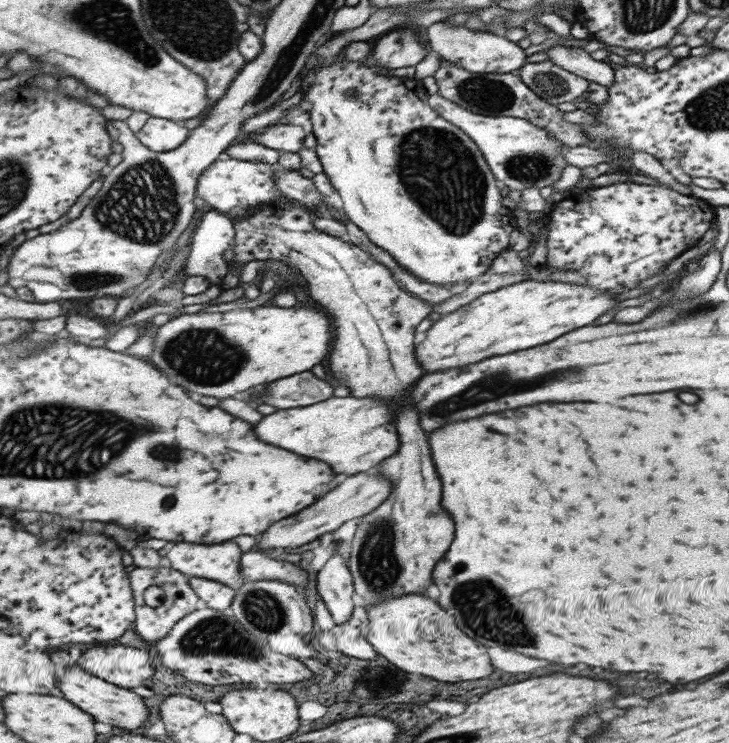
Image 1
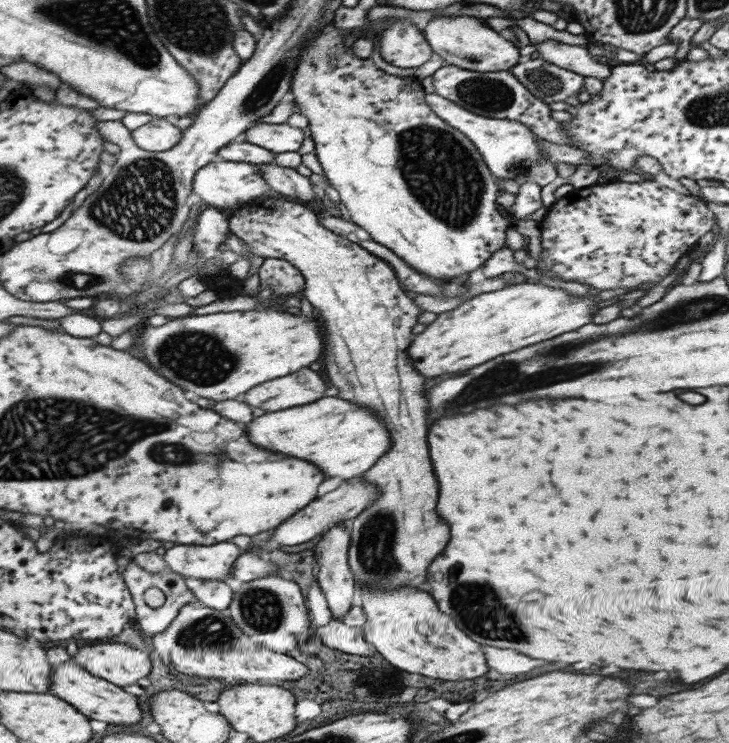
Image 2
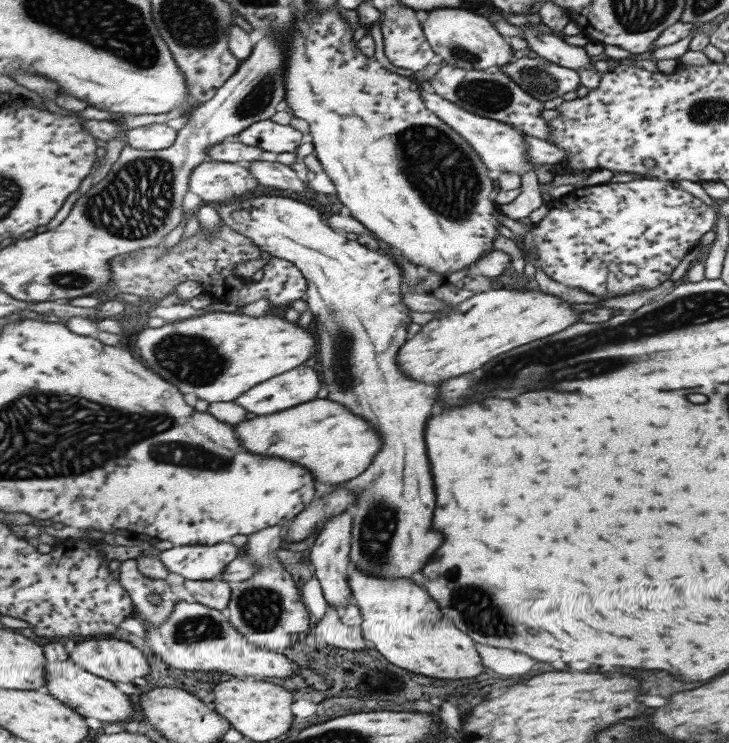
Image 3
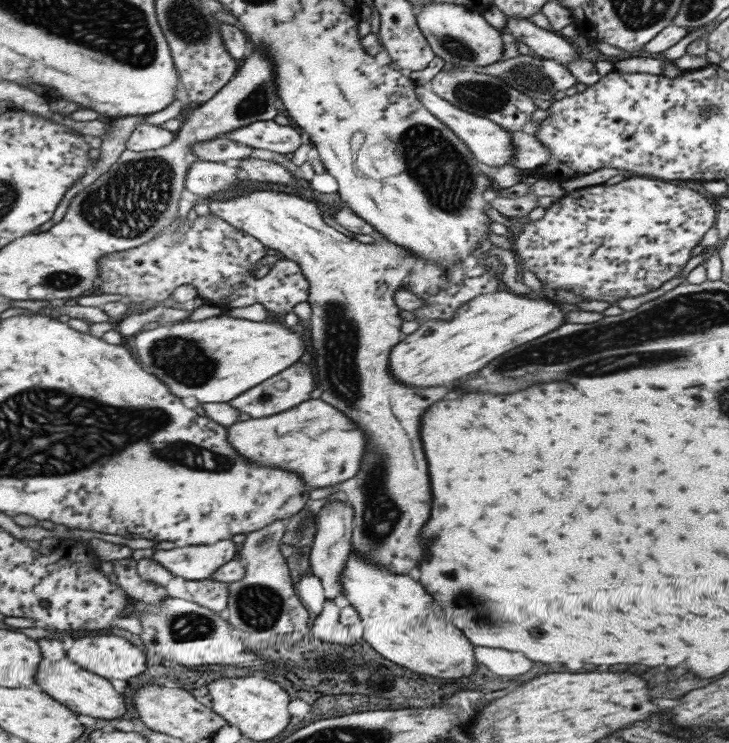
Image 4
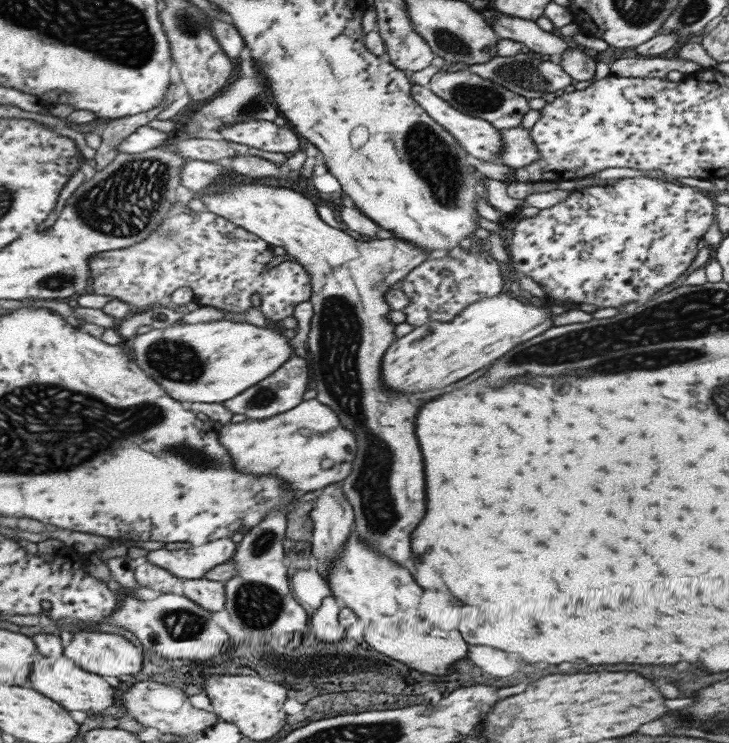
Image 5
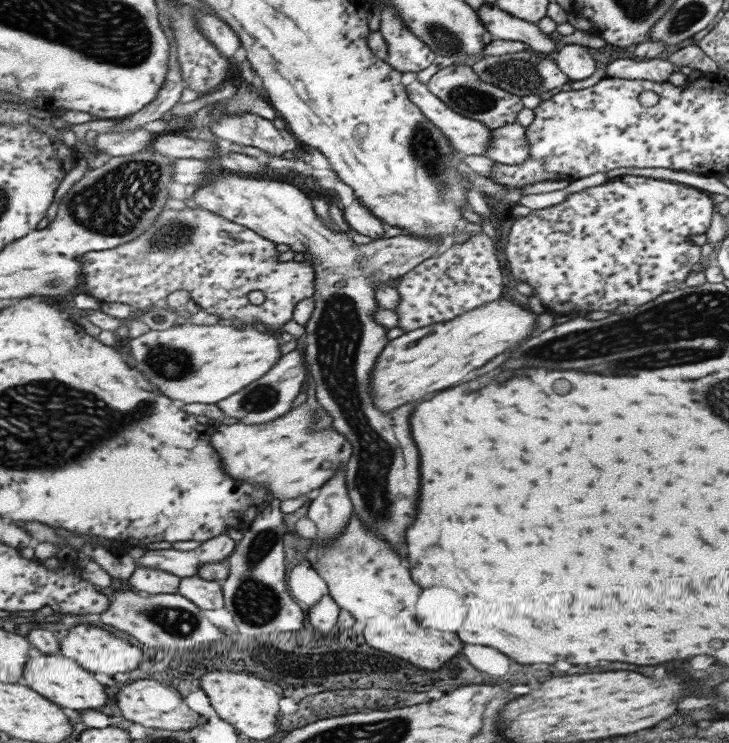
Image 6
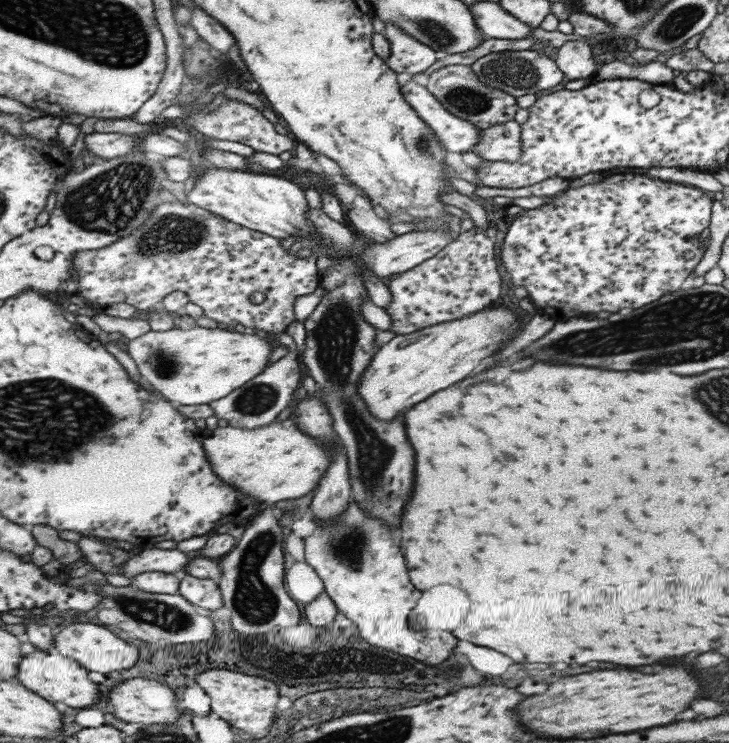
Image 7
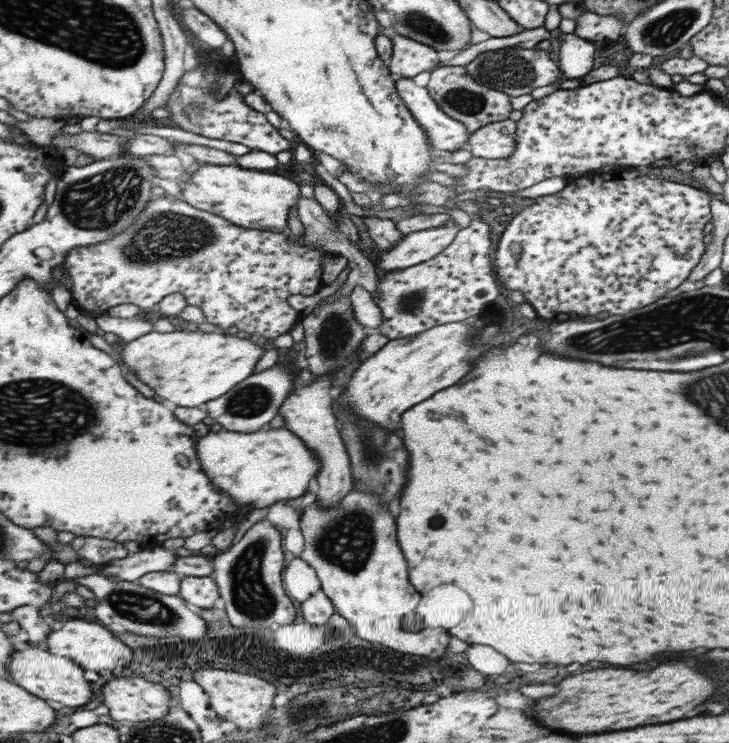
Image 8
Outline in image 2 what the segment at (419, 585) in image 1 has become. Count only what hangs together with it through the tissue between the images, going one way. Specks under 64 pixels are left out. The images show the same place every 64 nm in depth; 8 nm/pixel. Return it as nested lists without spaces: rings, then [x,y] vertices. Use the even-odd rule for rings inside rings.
[[[268,198],[259,202],[249,200],[241,206],[222,212],[226,214],[230,232],[249,248],[250,256],[281,259],[301,273],[304,288],[300,296],[307,299],[313,308],[313,314],[319,314],[325,328],[323,362],[329,384],[338,390],[335,397],[371,409],[383,421],[391,437],[389,450],[369,470],[359,475],[359,479],[365,479],[379,489],[379,498],[375,498],[375,502],[371,502],[351,519],[347,562],[354,583],[363,589],[383,591],[407,587],[407,584],[409,588],[419,586],[421,582],[425,582],[429,558],[433,560],[435,556],[439,556],[449,540],[449,526],[435,514],[437,482],[425,444],[427,402],[421,392],[421,384],[425,378],[417,374],[407,355],[407,346],[411,344],[413,337],[411,328],[417,324],[421,309],[413,303],[410,294],[397,281],[389,264],[357,243],[349,242],[323,228],[313,210],[305,204]]]

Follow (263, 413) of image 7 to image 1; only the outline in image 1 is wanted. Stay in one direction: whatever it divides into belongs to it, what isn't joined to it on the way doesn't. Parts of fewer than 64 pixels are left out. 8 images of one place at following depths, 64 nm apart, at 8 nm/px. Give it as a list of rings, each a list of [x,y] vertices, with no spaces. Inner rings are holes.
[[[310,370],[275,380],[269,386],[269,396],[263,400],[275,408],[301,408],[333,397],[333,387],[315,377]]]

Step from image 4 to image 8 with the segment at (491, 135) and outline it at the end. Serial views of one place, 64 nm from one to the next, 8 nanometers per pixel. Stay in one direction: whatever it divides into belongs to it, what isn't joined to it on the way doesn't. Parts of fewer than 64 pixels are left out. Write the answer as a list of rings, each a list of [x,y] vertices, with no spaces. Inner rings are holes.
[[[405,77],[397,79],[394,83],[399,99],[421,126],[431,148],[451,153],[466,147],[465,142],[469,135],[465,126],[447,117],[430,98],[426,87],[416,86],[411,79]]]

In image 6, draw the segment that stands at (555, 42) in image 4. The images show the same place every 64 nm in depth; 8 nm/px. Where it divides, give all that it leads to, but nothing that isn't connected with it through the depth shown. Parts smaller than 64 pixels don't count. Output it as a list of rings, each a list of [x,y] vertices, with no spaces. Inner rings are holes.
[[[494,3],[483,4],[475,9],[481,25],[487,29],[487,33],[493,39],[513,40],[523,42],[533,51],[541,55],[552,55],[559,49],[561,44],[555,43],[548,34],[539,30],[536,23],[515,18],[503,10],[499,10]]]

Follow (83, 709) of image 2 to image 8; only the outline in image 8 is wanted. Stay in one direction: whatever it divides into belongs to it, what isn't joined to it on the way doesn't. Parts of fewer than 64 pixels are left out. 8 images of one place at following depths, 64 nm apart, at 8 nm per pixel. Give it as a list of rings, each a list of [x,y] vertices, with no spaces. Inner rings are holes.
[[[30,644],[25,650],[15,650],[7,662],[8,679],[37,698],[60,702],[67,708],[82,707],[91,700],[91,686],[83,678],[83,669],[69,658],[50,654],[45,647]]]

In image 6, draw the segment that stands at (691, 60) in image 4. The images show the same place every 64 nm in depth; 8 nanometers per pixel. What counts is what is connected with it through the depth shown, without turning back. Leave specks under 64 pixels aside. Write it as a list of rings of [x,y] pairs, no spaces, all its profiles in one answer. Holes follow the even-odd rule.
[[[623,56],[605,66],[603,77],[665,82],[673,70],[688,75],[693,68],[675,65],[657,57],[641,60]]]

